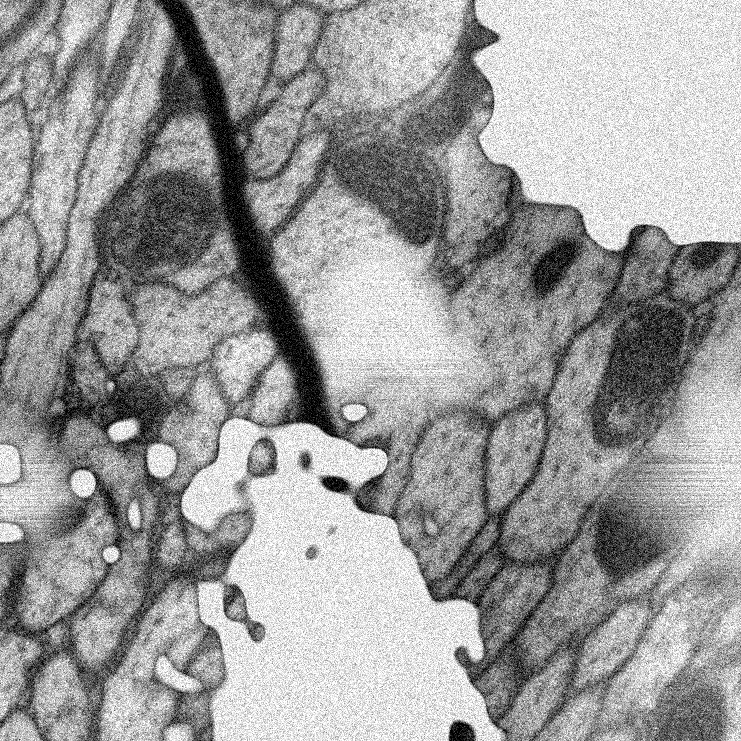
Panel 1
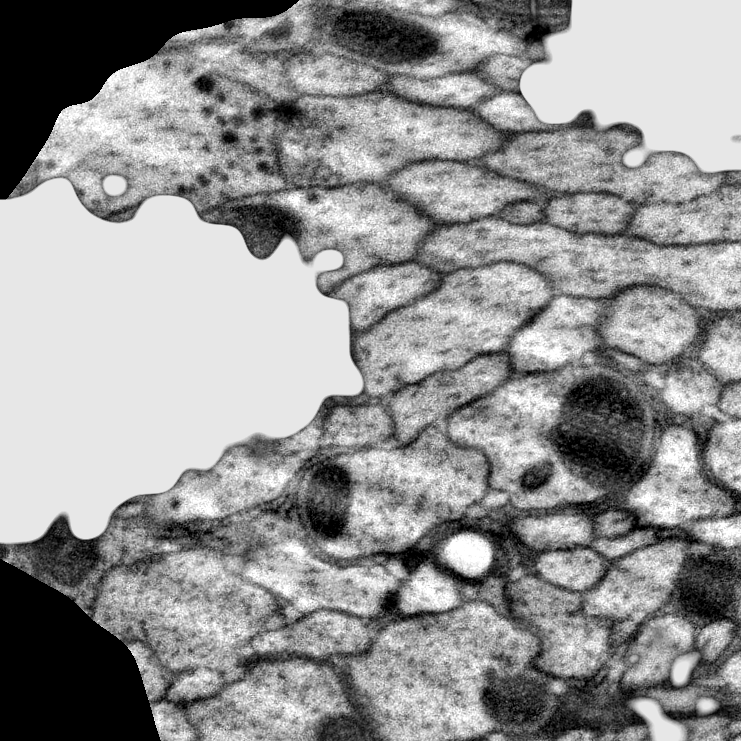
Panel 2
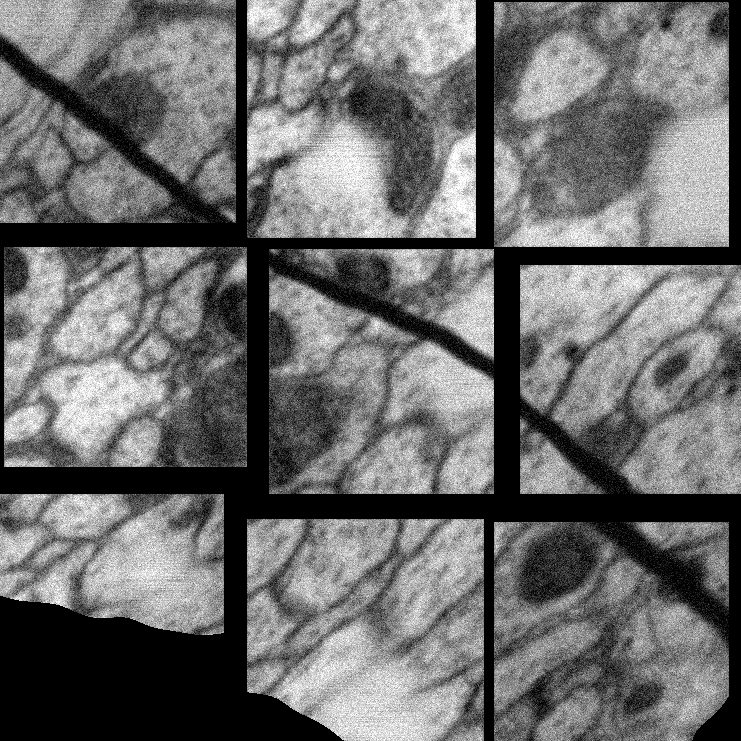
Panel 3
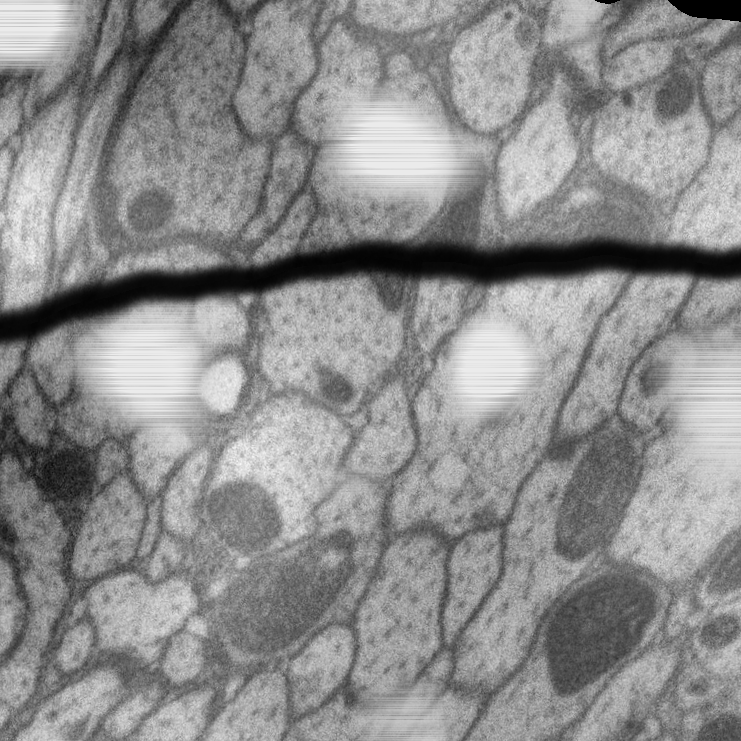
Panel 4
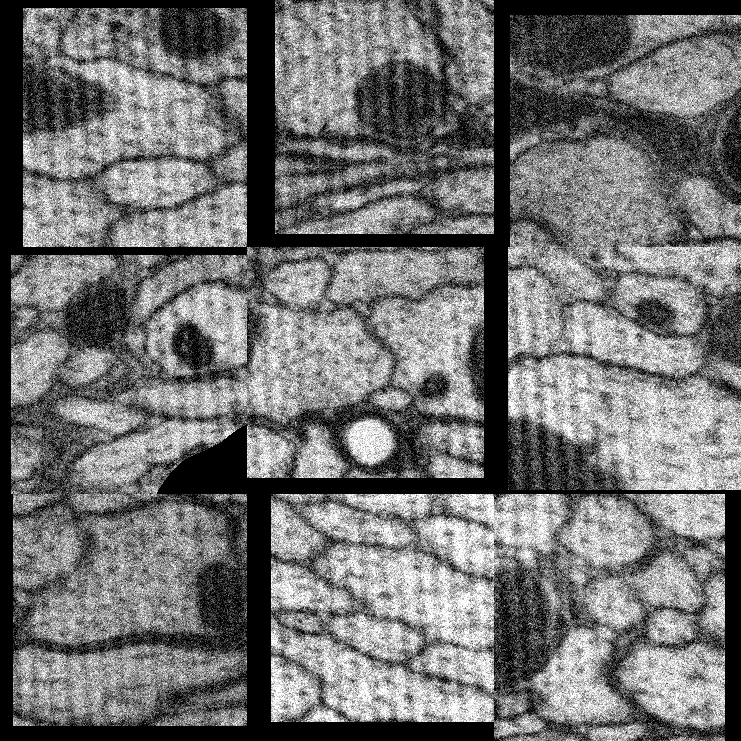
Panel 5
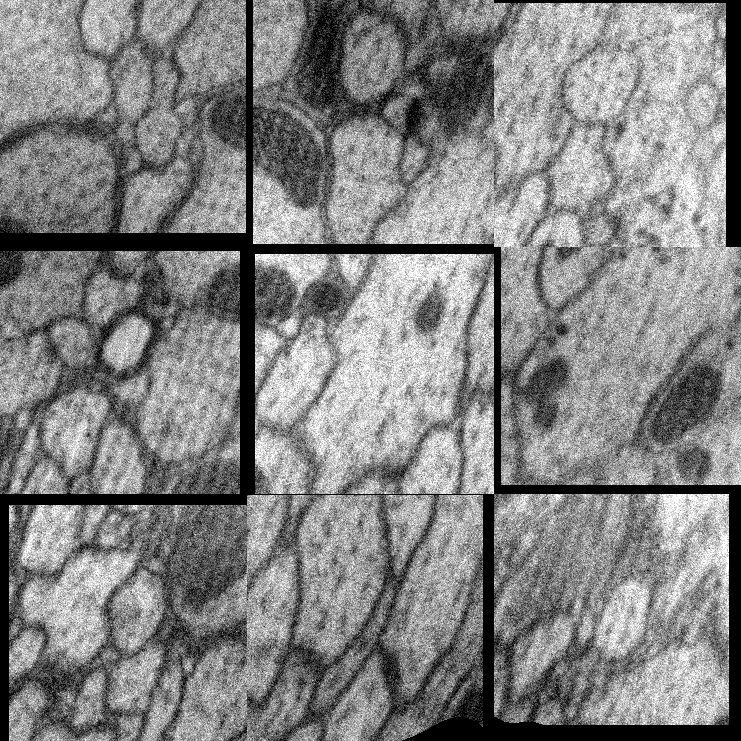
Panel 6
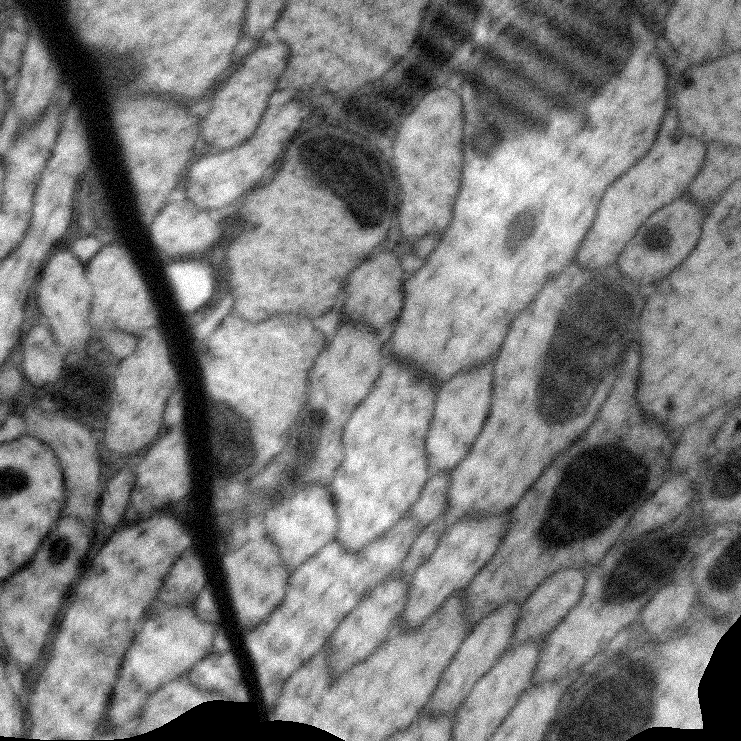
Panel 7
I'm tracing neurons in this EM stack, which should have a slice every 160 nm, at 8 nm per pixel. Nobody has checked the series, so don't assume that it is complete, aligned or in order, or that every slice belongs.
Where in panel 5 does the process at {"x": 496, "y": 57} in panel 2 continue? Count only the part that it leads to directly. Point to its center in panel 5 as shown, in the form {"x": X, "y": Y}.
{"x": 410, "y": 499}

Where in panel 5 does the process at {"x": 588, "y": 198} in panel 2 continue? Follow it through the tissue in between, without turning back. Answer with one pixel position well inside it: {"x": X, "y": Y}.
{"x": 385, "y": 638}

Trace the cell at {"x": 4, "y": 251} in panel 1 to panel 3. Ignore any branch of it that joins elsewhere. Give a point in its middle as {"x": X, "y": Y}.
{"x": 3, "y": 88}

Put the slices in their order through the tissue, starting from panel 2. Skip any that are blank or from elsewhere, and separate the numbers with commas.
2, 5, 7, 1, 4, 3, 6

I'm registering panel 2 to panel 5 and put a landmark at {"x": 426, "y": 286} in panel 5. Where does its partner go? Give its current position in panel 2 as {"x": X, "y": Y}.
{"x": 501, "y": 391}

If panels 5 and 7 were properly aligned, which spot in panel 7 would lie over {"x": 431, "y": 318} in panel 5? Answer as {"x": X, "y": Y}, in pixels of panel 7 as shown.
{"x": 286, "y": 381}

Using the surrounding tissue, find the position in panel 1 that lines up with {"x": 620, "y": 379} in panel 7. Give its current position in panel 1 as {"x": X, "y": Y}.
{"x": 680, "y": 380}

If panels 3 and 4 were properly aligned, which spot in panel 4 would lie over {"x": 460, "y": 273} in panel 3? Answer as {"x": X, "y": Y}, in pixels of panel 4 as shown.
{"x": 430, "y": 354}

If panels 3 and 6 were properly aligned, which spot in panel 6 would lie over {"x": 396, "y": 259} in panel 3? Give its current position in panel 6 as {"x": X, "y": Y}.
{"x": 283, "y": 267}

